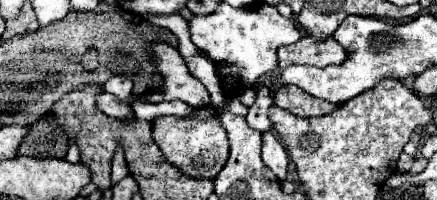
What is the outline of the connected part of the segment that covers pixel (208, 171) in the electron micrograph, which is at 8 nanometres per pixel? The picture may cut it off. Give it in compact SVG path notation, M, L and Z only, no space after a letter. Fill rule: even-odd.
M200 108L196 116L188 116L188 118L180 118L180 116L156 118L152 122L152 138L158 144L158 148L162 150L164 158L174 168L178 168L180 172L184 172L186 176L190 176L194 180L204 180L204 178L214 180L216 174L226 164L228 150L230 150L228 138L224 134L222 124L218 122L218 116L206 114L204 108Z

